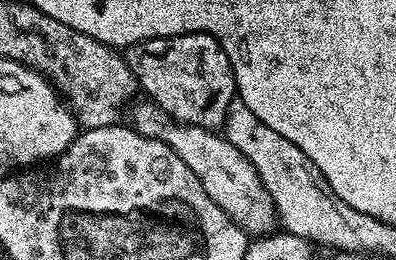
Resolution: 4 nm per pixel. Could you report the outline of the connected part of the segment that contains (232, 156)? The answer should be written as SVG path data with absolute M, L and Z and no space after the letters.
M137 102L131 108L133 111L130 126L133 131L162 141L170 149L174 149L174 153L178 153L178 157L186 161L190 173L198 177L210 201L220 206L232 222L237 227L243 227L249 236L264 237L277 230L278 216L272 196L262 185L254 165L250 165L250 161L246 161L246 157L242 157L242 153L238 153L238 149L234 149L234 145L230 145L230 141L223 134L206 127L189 127L186 123L177 123L155 103L143 102Z

